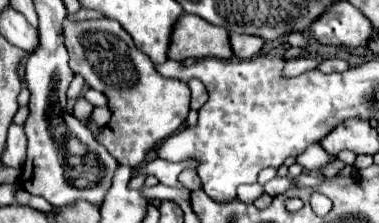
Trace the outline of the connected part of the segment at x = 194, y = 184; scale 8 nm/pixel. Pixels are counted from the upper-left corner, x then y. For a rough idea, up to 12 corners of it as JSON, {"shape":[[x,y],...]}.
{"shape":[[183,170],[179,182],[189,190],[199,190],[195,170]]}

